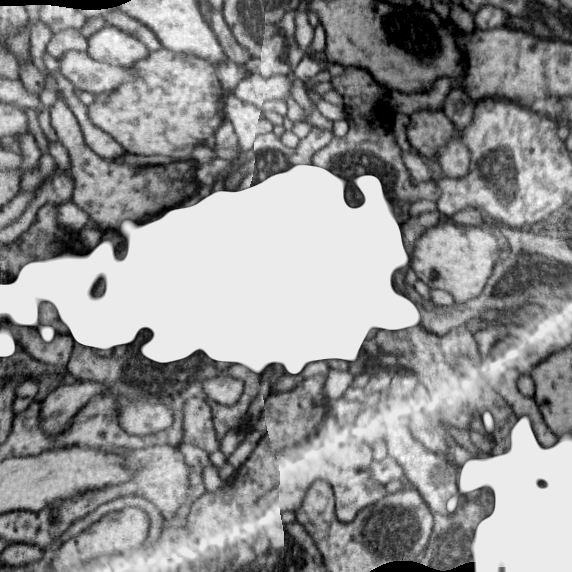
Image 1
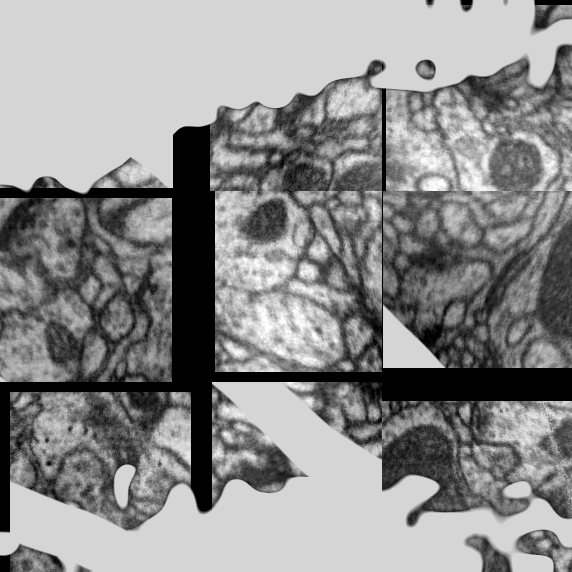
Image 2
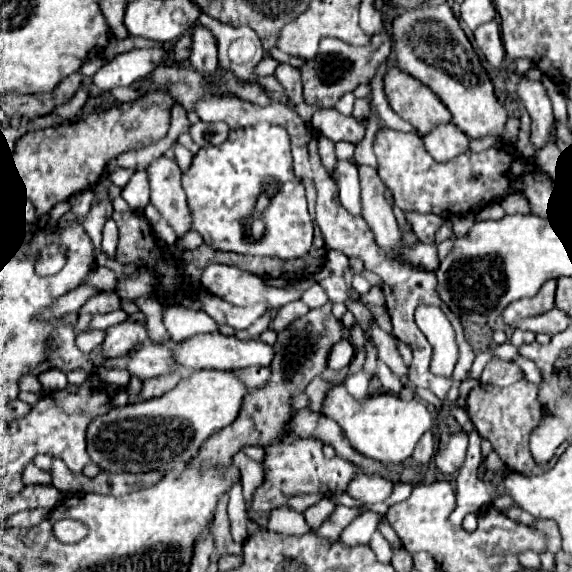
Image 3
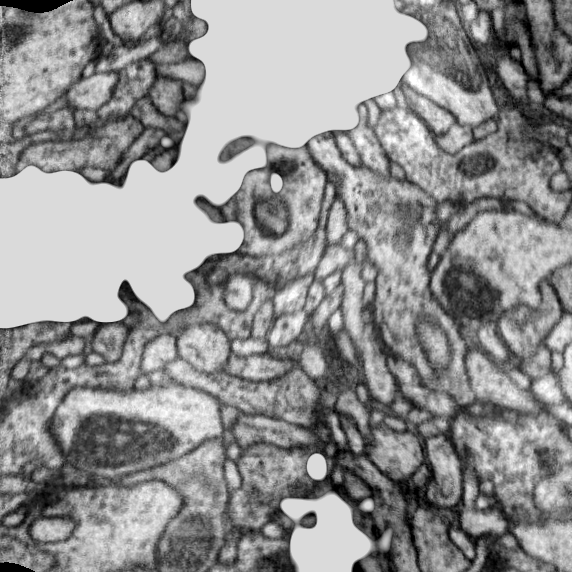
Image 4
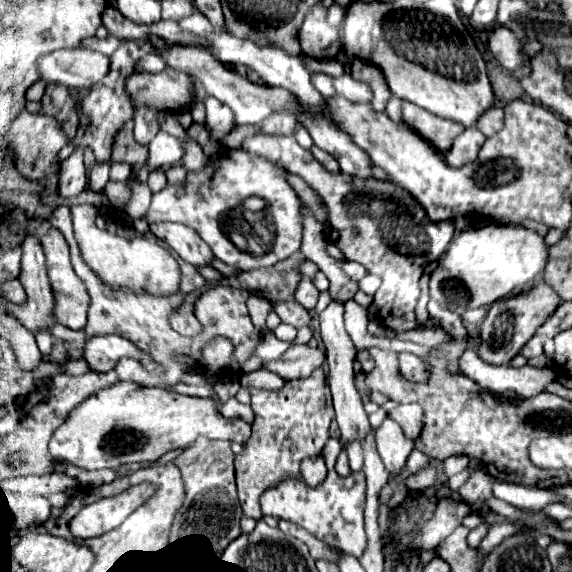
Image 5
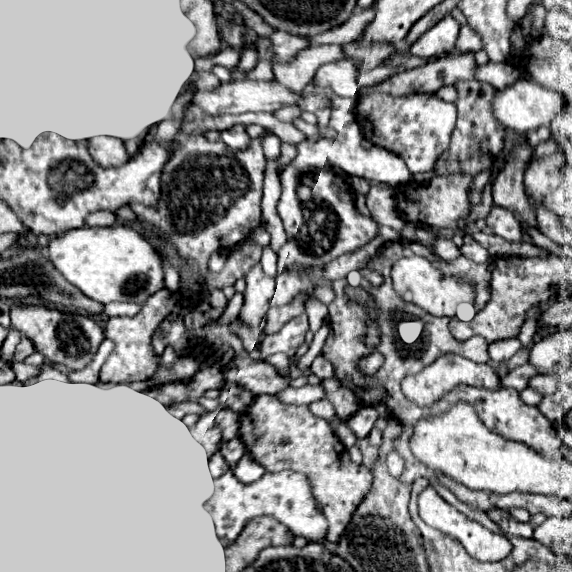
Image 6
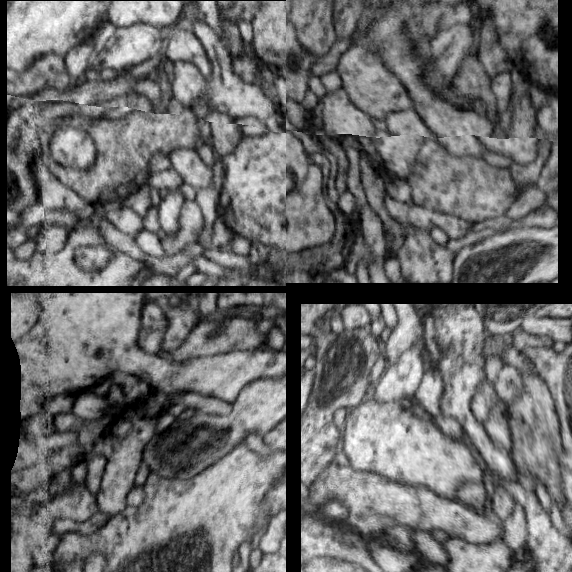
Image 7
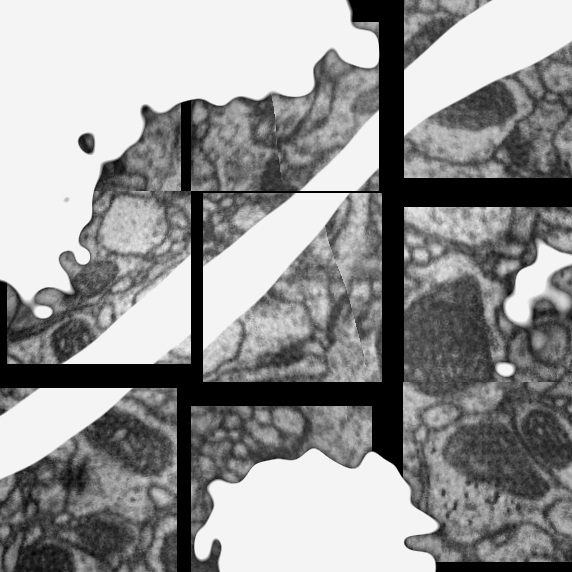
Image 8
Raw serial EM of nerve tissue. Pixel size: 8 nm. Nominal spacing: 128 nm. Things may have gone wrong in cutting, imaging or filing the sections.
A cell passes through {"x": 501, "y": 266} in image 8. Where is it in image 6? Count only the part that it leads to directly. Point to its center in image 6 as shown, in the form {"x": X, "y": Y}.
{"x": 446, "y": 249}

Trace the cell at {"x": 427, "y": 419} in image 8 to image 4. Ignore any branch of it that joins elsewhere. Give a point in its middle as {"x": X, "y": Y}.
{"x": 250, "y": 430}

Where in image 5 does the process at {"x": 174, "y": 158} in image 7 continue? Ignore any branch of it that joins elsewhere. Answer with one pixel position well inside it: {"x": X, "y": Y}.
{"x": 194, "y": 250}

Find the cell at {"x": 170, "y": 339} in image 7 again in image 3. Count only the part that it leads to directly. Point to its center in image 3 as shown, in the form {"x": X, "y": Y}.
{"x": 86, "y": 341}

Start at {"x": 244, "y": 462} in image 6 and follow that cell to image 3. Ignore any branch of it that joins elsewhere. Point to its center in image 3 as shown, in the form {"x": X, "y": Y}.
{"x": 315, "y": 516}

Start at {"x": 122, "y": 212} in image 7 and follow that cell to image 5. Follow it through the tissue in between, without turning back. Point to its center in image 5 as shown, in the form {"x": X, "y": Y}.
{"x": 72, "y": 180}

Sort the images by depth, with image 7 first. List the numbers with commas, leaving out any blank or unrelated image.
7, 3, 4, 5, 6, 1, 2, 8

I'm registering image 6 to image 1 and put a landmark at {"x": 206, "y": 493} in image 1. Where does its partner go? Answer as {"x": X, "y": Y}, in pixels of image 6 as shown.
{"x": 371, "y": 472}

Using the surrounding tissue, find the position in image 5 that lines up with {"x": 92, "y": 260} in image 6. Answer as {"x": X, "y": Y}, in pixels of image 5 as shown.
{"x": 488, "y": 262}

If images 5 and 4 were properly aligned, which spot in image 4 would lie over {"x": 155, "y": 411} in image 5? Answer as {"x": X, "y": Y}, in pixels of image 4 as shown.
{"x": 135, "y": 411}

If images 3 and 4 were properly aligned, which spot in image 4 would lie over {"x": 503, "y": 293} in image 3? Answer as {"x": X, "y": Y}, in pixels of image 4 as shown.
{"x": 505, "y": 297}

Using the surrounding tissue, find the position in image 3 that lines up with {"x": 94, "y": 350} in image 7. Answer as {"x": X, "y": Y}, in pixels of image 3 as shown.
{"x": 45, "y": 340}

